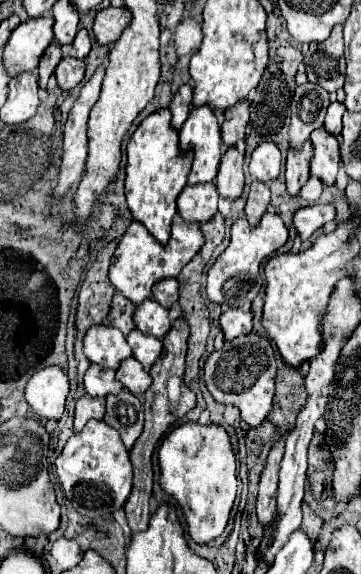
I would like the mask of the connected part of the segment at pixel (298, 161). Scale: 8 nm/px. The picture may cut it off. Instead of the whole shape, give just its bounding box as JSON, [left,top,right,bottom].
[286,140,312,196]

